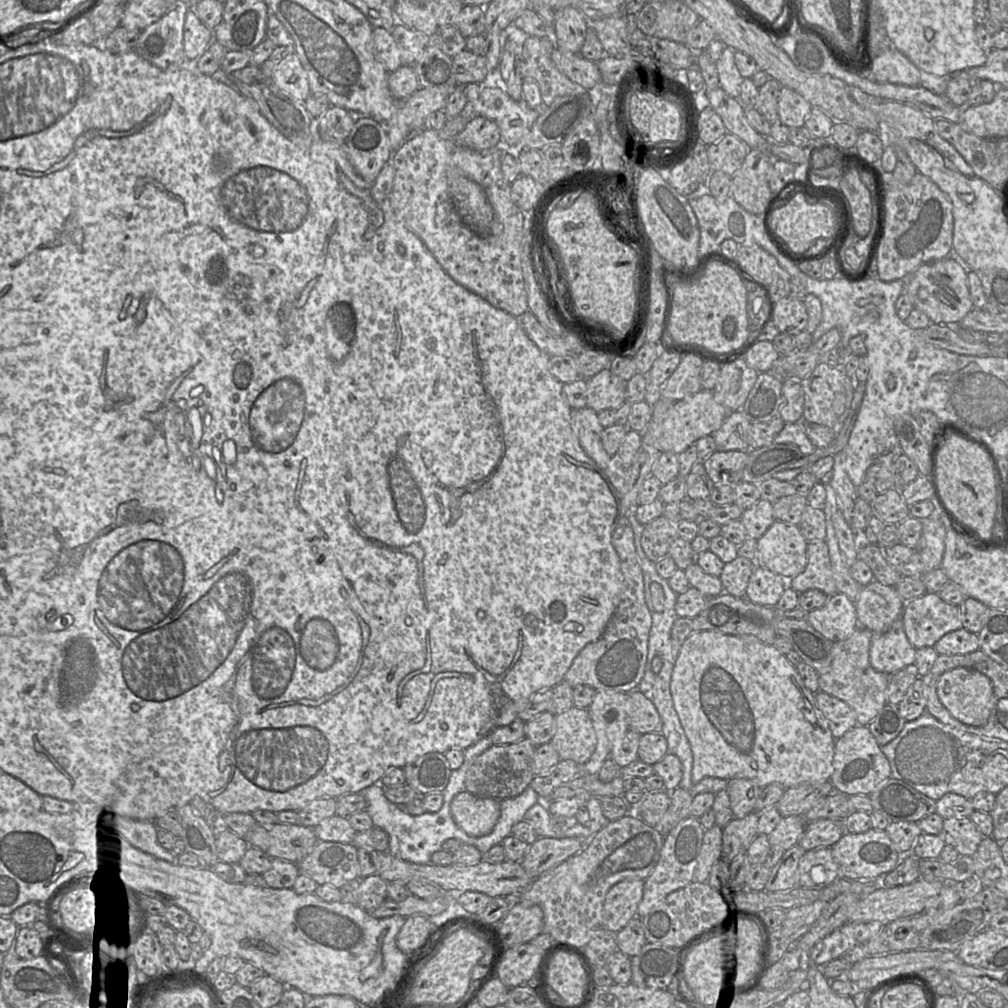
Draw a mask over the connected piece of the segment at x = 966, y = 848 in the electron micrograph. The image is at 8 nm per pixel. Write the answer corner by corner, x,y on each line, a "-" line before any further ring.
969,817
944,819
939,836
946,845
955,848
960,856
969,857
975,854
983,840
983,835

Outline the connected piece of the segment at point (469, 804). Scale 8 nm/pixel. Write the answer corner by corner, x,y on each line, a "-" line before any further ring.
464,790
451,801
451,815
468,835
481,837
491,833
500,817
500,800
480,798

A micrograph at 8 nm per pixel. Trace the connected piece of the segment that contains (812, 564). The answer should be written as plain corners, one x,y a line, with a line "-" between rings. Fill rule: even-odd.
825,540
808,542
805,570
787,580
789,587
800,594
812,589
820,590
828,596
838,592
832,572
829,548

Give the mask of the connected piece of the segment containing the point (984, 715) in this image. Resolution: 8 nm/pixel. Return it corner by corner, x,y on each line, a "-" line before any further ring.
957,667
941,674
937,695
944,707
965,725
981,727
988,721
993,686
981,672

